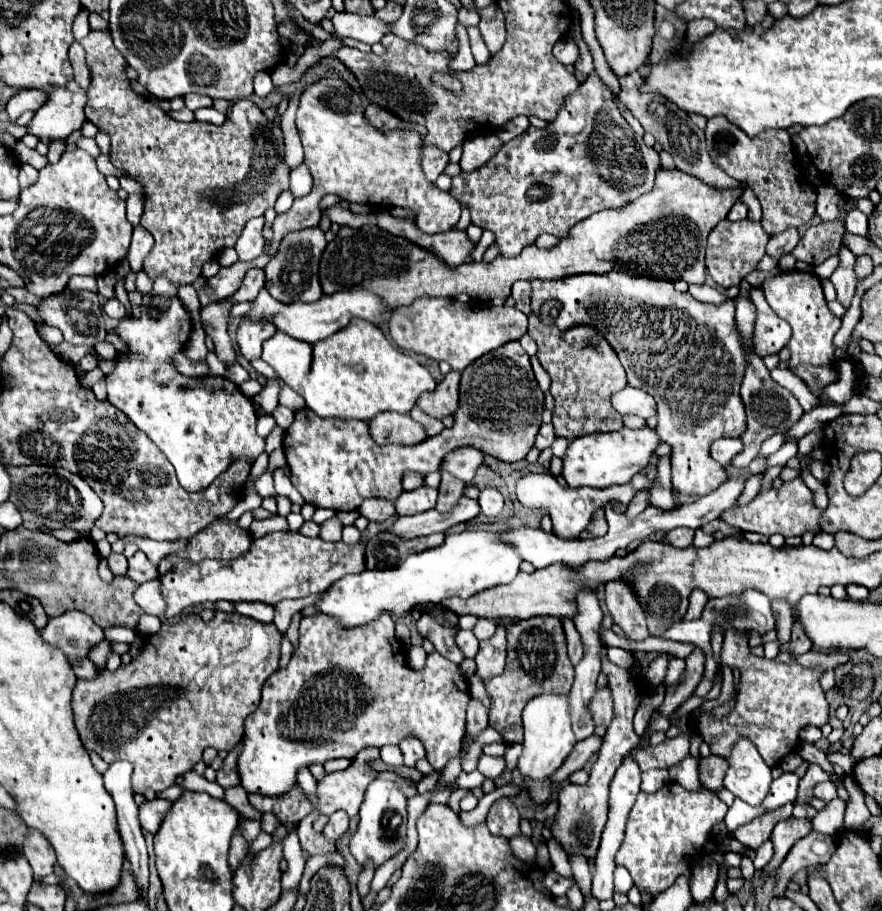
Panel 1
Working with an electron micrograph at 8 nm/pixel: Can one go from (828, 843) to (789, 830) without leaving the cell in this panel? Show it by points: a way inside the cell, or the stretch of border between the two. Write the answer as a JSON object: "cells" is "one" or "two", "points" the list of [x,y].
{"cells":"two","points":[[780,868],[790,849],[812,830]]}

